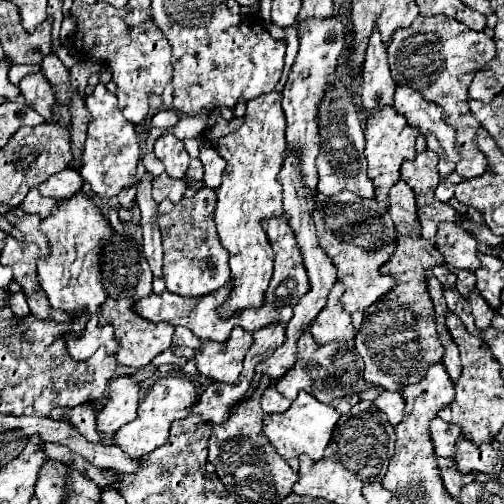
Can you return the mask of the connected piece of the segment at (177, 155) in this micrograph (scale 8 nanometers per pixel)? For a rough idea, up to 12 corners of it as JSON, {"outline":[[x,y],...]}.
{"outline":[[164,134],[154,154],[170,178],[184,178],[190,156],[182,140]]}

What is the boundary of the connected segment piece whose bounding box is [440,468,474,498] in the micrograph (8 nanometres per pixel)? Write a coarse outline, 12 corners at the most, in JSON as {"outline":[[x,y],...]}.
{"outline":[[442,468],[440,476],[446,492],[458,496],[462,484],[474,480],[472,472],[460,474]]}

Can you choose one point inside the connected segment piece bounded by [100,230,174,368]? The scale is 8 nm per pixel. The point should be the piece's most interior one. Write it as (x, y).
(124, 272)

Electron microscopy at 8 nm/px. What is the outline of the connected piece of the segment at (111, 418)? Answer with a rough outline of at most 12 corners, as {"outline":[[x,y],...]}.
{"outline":[[114,376],[96,416],[98,432],[114,434],[134,420],[140,386]]}

